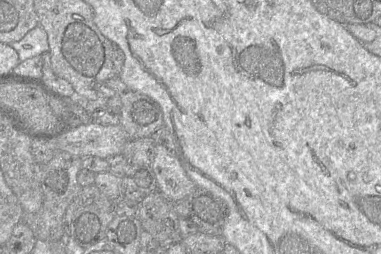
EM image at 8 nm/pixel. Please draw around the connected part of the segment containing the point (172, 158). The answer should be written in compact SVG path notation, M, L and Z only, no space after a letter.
M155 145L155 157L151 163L154 172L158 191L172 203L188 197L196 188L195 184L187 176L178 155L162 145Z

